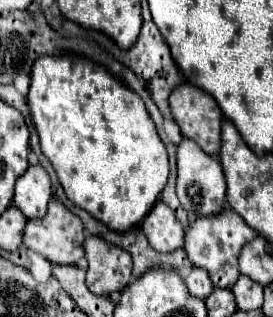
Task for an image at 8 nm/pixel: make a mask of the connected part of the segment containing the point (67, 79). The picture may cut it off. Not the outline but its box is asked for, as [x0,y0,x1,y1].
[28,56,168,230]

